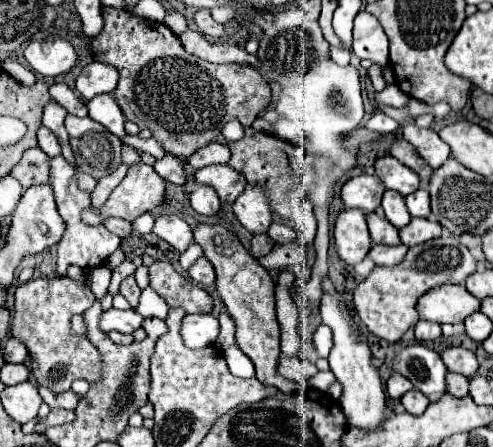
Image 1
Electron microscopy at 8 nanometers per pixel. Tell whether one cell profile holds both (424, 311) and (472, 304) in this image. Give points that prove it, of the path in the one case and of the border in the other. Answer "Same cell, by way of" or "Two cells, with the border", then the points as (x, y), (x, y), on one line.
Same cell, by way of (448, 313)

